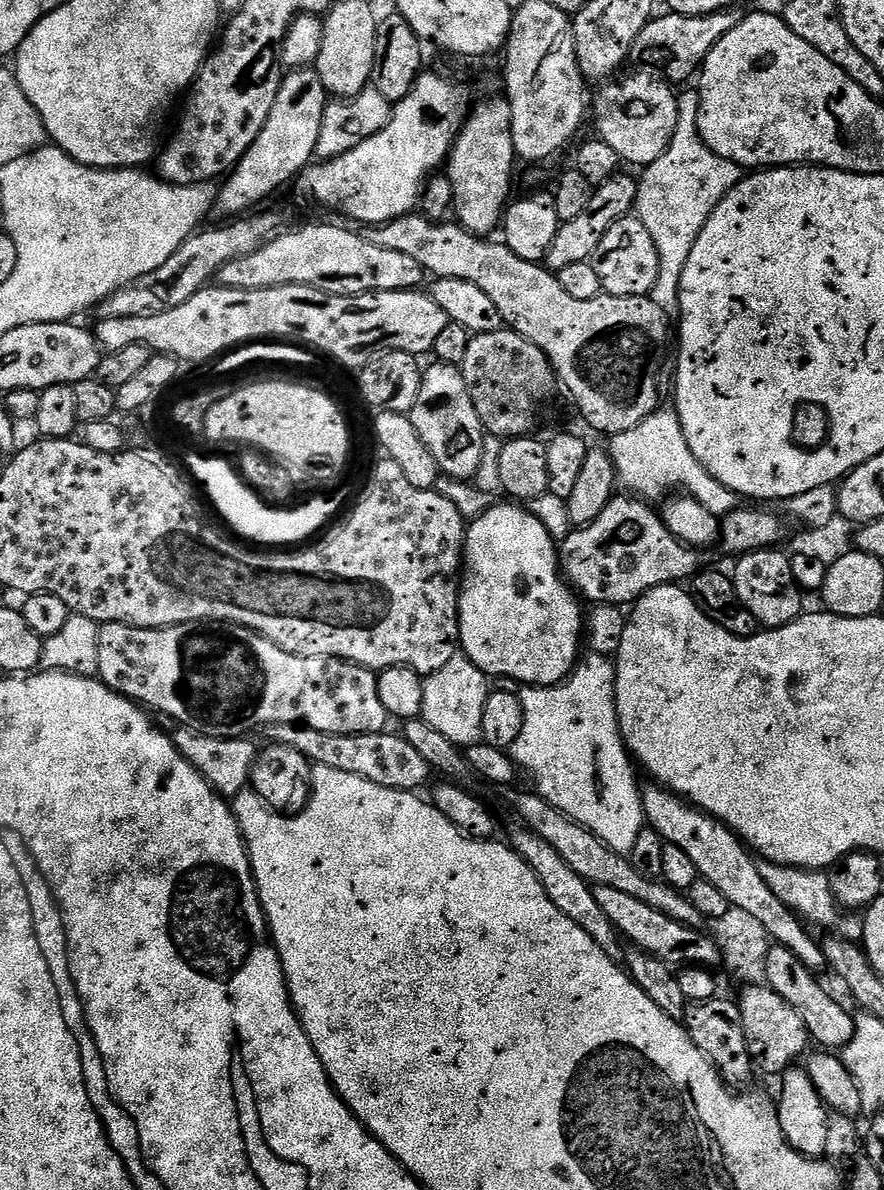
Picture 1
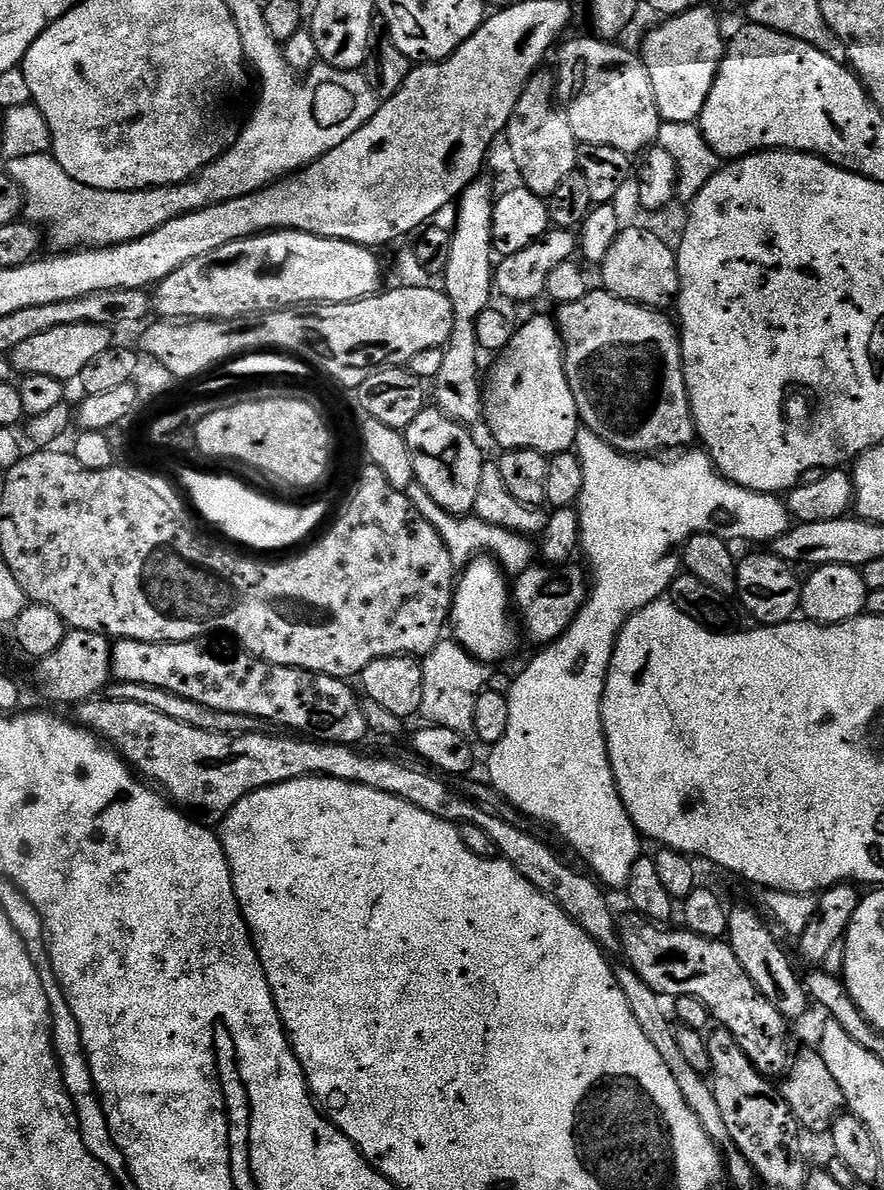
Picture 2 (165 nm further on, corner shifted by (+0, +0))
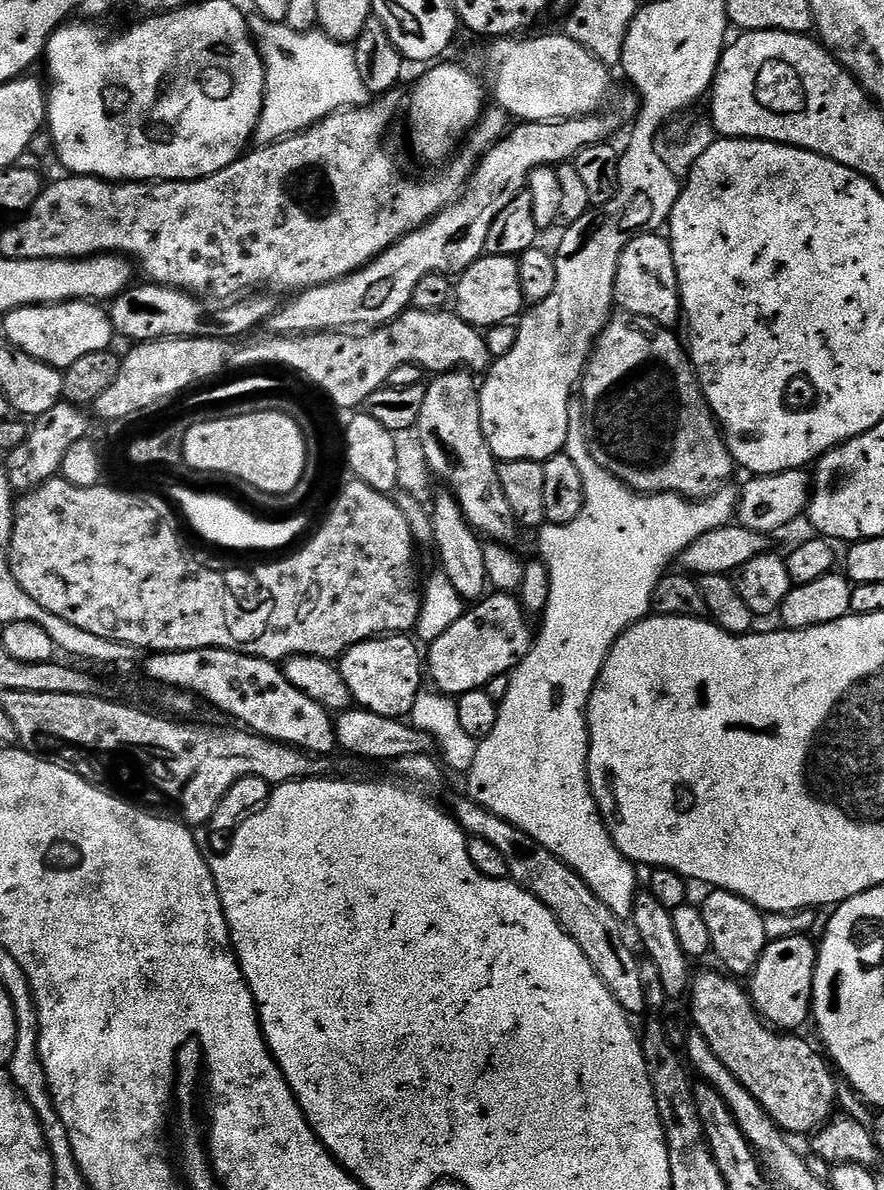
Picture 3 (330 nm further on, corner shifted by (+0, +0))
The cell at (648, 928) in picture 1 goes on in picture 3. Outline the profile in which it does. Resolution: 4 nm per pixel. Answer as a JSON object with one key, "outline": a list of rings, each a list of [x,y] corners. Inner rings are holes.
{"outline":[[[704,972],[693,979],[690,1001],[695,1031],[703,1034],[722,1066],[742,1082],[745,1090],[754,1094],[766,1114],[785,1133],[815,1133],[828,1123],[838,1104],[837,1077],[829,1061],[821,1053],[820,1057],[800,1034],[773,1031],[756,1013],[747,991],[741,985],[739,988],[731,975],[723,975]]]}

